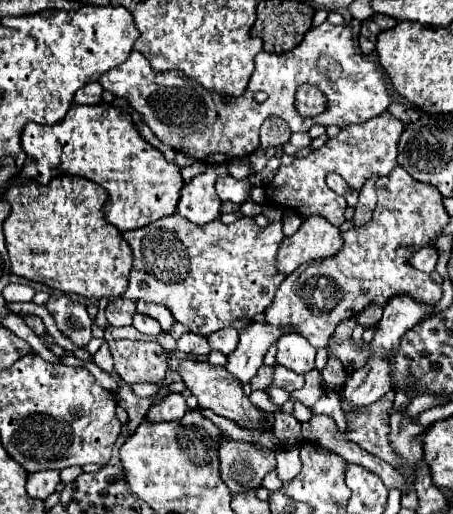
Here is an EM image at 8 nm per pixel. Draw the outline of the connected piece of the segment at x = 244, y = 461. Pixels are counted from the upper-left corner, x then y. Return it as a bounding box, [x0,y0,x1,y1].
[221,437,277,493]

